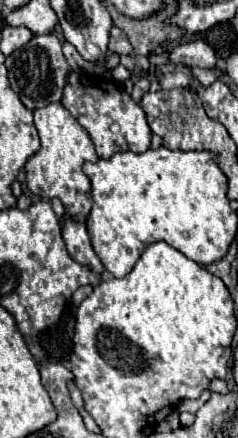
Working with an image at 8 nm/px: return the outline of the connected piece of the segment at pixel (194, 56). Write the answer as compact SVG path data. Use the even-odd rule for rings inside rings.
M194 40L188 44L180 44L170 52L172 64L186 64L198 68L214 68L216 66L216 52L202 40Z

